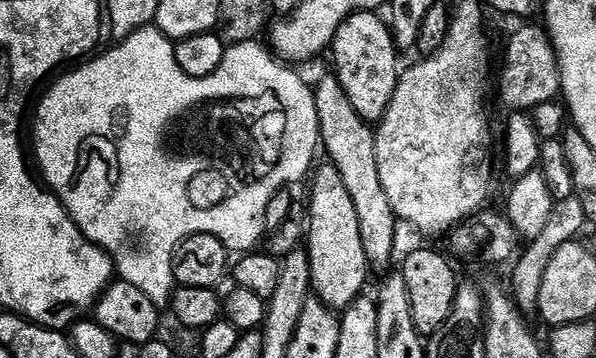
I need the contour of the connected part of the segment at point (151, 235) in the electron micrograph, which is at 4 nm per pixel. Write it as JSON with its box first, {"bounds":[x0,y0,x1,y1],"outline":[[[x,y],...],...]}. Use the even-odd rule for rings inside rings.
{"bounds":[32,26,320,306],"outline":[[[156,26],[137,28],[132,35],[125,36],[118,44],[107,48],[101,56],[95,56],[86,64],[78,65],[73,72],[67,72],[66,75],[58,77],[41,93],[37,101],[38,113],[35,116],[33,113],[32,116],[32,156],[40,169],[41,179],[61,200],[62,205],[70,212],[76,226],[86,235],[86,238],[110,255],[117,275],[127,280],[132,286],[136,286],[136,290],[148,294],[148,298],[159,306],[171,303],[176,287],[174,251],[180,247],[186,237],[212,234],[234,254],[246,254],[257,249],[261,245],[258,243],[261,242],[262,236],[264,240],[266,232],[266,207],[270,205],[276,193],[290,186],[286,184],[307,179],[315,163],[314,155],[320,152],[314,88],[306,85],[290,69],[293,67],[279,62],[275,53],[267,45],[266,49],[264,45],[258,43],[260,42],[248,40],[230,44],[225,49],[223,60],[214,73],[208,77],[189,77],[177,64],[174,53],[175,41],[169,40]],[[130,232],[139,232],[138,245],[135,246],[134,252],[130,249]]]}

